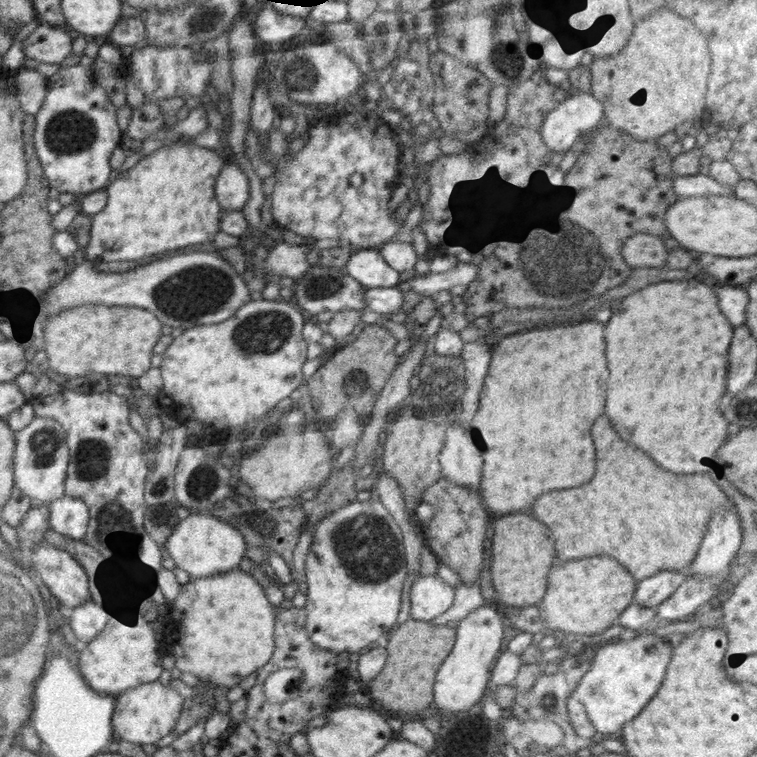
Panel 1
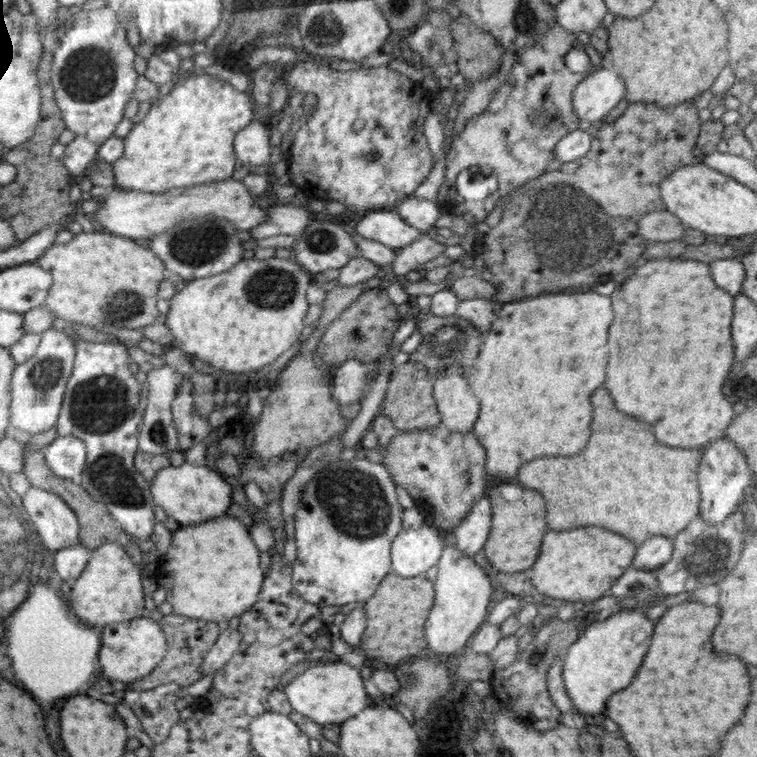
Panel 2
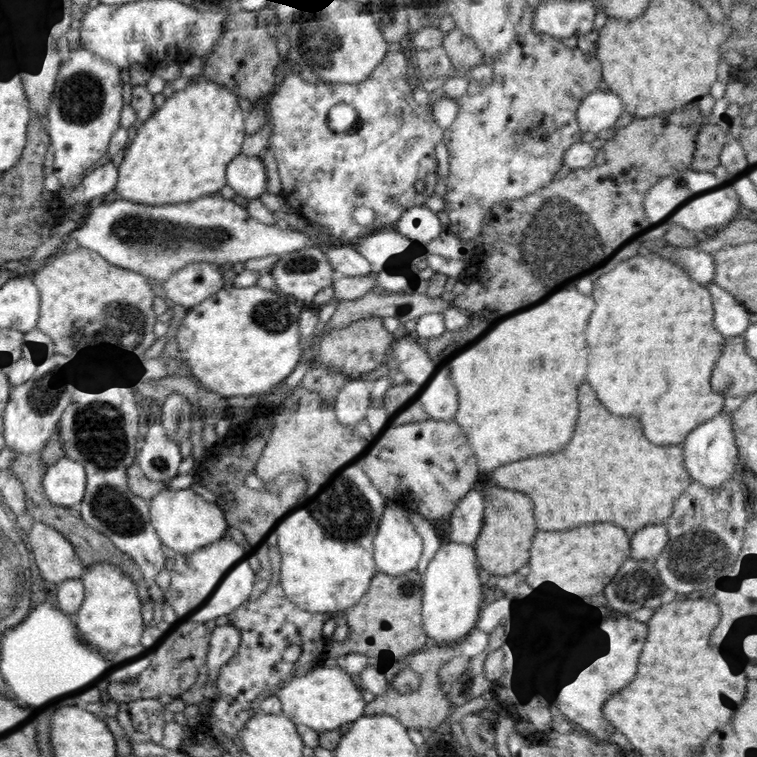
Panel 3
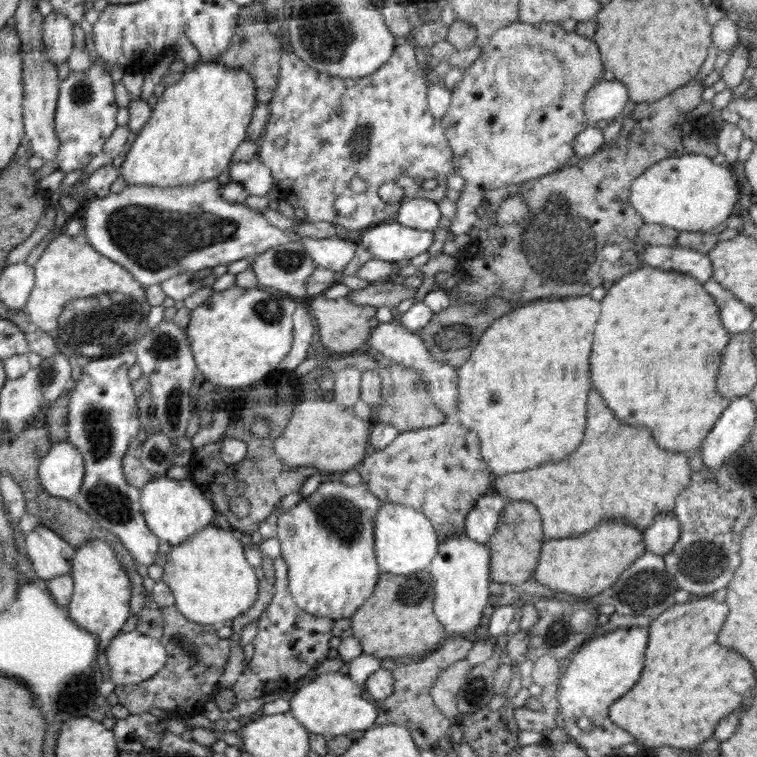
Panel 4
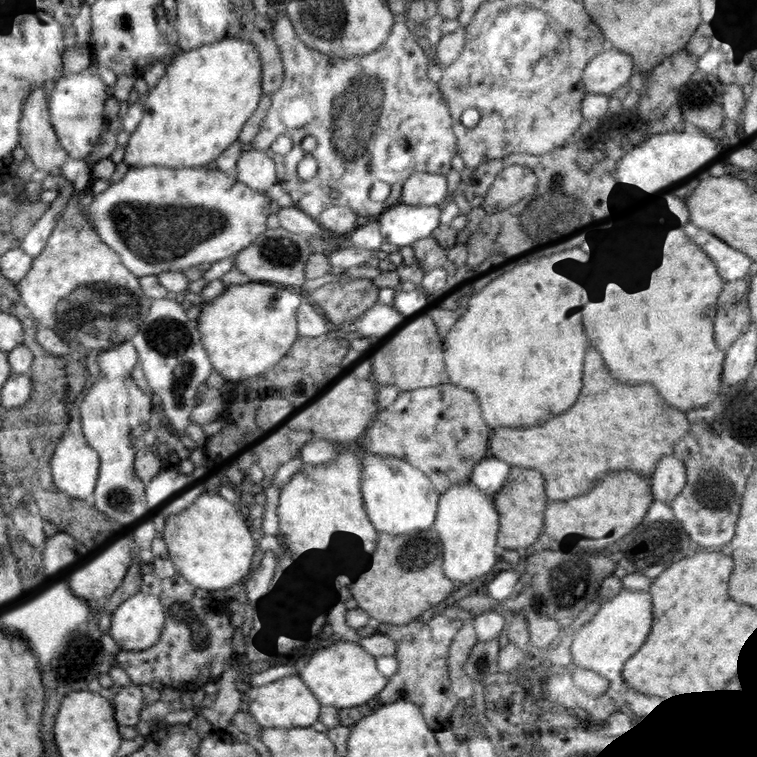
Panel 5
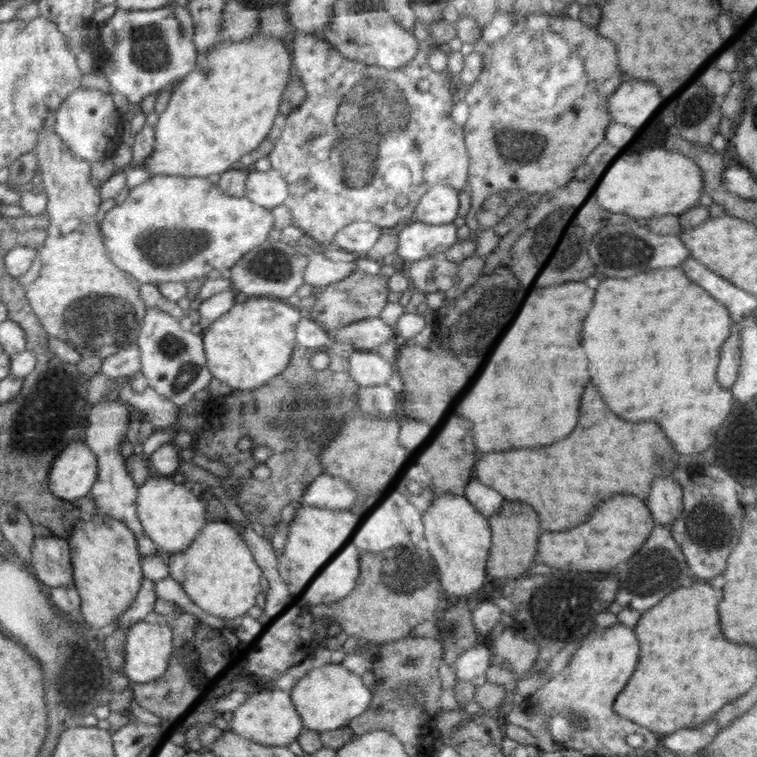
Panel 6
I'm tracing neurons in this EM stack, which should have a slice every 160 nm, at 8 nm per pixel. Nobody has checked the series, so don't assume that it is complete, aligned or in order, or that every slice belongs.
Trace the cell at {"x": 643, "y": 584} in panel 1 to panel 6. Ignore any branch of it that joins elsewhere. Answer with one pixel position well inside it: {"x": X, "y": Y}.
{"x": 665, "y": 499}

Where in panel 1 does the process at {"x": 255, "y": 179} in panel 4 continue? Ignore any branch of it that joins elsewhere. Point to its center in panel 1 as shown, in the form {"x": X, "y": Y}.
{"x": 232, "y": 186}

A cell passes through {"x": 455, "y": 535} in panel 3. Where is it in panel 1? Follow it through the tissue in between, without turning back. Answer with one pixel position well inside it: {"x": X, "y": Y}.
{"x": 468, "y": 598}

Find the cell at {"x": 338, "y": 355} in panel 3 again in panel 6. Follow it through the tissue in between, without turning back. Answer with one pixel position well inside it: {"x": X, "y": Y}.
{"x": 360, "y": 297}

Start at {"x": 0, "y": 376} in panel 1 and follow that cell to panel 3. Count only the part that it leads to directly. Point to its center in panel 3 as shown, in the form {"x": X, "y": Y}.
{"x": 17, "y": 305}

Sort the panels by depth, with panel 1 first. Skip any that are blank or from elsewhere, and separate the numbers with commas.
1, 2, 3, 4, 5, 6

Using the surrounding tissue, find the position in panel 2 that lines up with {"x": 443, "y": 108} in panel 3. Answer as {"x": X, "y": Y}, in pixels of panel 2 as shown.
{"x": 455, "y": 90}

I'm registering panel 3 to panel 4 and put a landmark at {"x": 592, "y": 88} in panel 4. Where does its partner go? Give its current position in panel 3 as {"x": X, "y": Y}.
{"x": 598, "y": 96}

